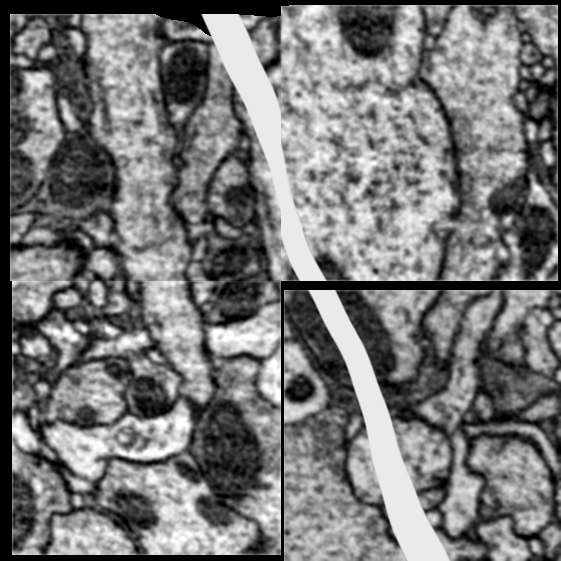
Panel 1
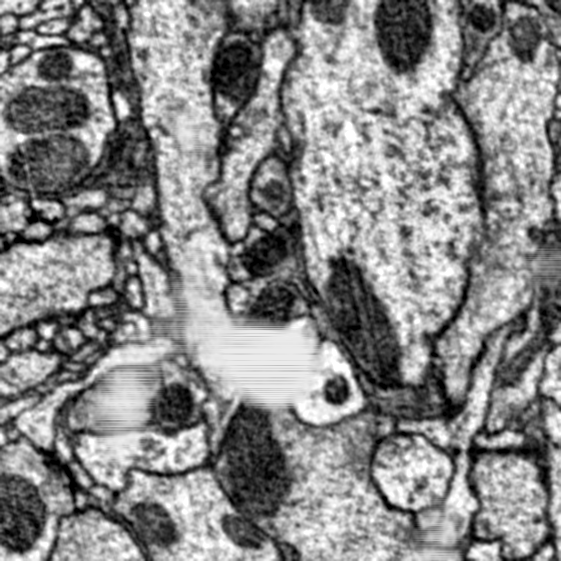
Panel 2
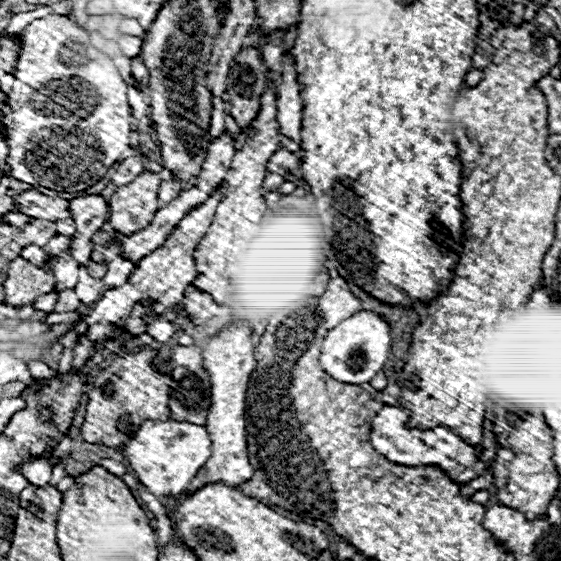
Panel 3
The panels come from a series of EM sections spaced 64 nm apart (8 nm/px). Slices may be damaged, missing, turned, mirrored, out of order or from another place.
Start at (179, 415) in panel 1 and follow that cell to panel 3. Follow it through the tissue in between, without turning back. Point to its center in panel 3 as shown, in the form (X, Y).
(166, 455)

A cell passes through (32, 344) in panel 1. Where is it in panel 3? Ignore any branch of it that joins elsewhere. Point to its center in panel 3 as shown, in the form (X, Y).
(68, 301)

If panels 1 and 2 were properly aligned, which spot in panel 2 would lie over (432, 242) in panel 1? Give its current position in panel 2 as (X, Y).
(457, 265)

